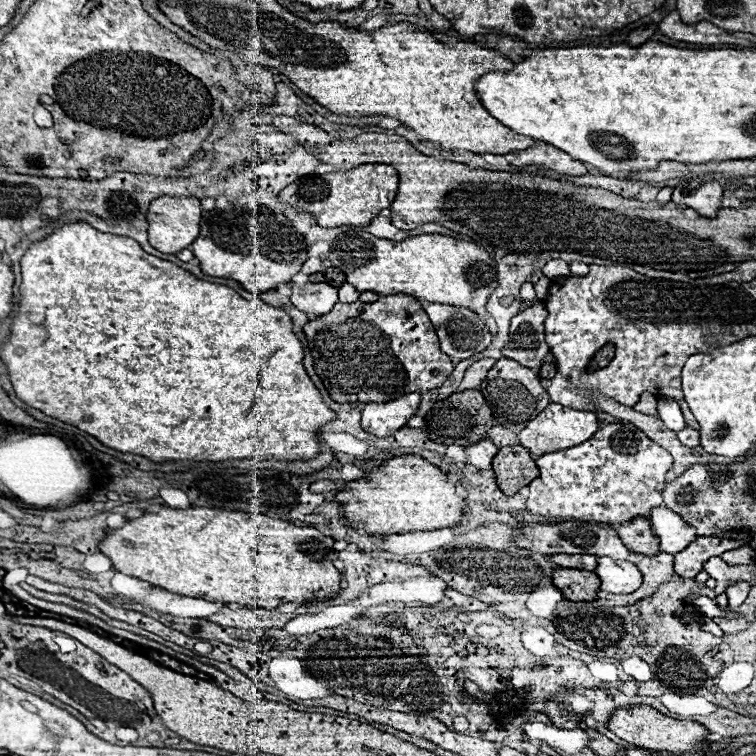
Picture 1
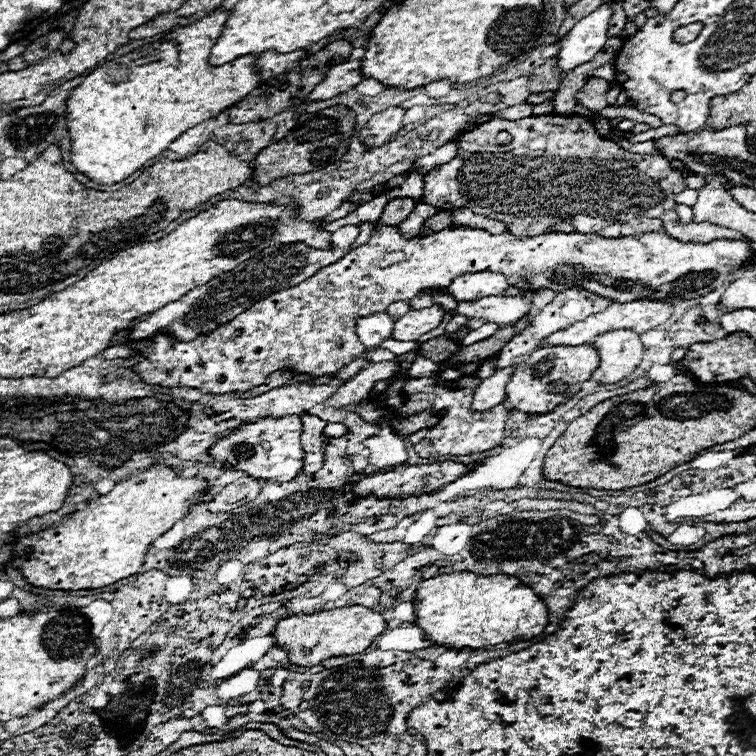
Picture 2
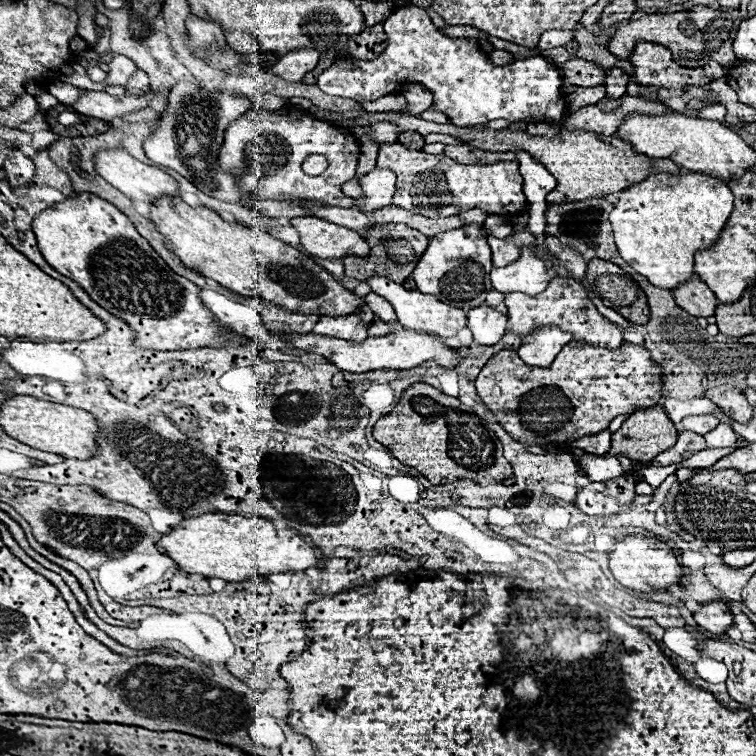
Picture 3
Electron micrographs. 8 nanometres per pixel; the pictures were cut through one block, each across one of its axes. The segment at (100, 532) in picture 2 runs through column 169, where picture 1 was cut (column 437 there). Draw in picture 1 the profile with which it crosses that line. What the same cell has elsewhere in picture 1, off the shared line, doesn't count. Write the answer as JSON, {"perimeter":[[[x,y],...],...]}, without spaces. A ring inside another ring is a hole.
{"perimeter":[[[416,454],[394,456],[376,472],[368,472],[364,478],[348,482],[336,496],[336,502],[342,504],[352,528],[372,536],[452,528],[460,524],[464,516],[464,498],[456,494],[456,484],[446,480],[446,472]]]}

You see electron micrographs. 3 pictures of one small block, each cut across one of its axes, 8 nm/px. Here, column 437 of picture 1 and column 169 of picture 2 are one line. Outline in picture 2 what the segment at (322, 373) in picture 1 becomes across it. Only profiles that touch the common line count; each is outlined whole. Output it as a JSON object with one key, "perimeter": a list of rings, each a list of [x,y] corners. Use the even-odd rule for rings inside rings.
{"perimeter":[[[380,226],[366,244],[358,246],[356,250],[348,252],[342,260],[318,270],[314,276],[310,276],[308,280],[304,280],[302,284],[294,286],[294,288],[286,288],[286,290],[280,290],[276,294],[270,294],[268,298],[262,298],[260,302],[256,302],[250,310],[242,312],[240,316],[236,316],[234,320],[218,326],[216,330],[212,330],[210,334],[200,334],[198,338],[190,340],[190,342],[178,342],[174,340],[172,336],[168,336],[166,332],[158,332],[156,336],[148,338],[148,340],[140,340],[140,342],[134,342],[132,348],[138,352],[138,356],[134,356],[134,364],[132,364],[132,370],[138,372],[140,380],[144,384],[160,384],[160,386],[166,386],[166,388],[196,388],[204,394],[232,394],[232,392],[246,392],[246,390],[252,390],[256,386],[260,386],[272,372],[278,372],[278,370],[290,370],[290,372],[306,372],[306,374],[312,374],[312,376],[330,376],[330,374],[336,374],[340,368],[348,366],[352,360],[360,358],[368,348],[360,342],[356,334],[356,322],[360,320],[360,316],[368,316],[368,314],[376,314],[376,312],[384,312],[388,308],[388,304],[392,304],[392,300],[412,300],[414,296],[418,296],[422,290],[428,290],[428,288],[448,288],[448,284],[456,278],[456,276],[462,276],[462,274],[472,274],[472,272],[504,272],[504,276],[508,276],[508,282],[510,286],[516,286],[524,292],[526,290],[554,290],[554,292],[564,292],[572,286],[582,286],[582,288],[588,288],[590,292],[596,292],[600,296],[608,296],[610,300],[614,302],[632,302],[636,298],[660,298],[660,300],[668,300],[668,298],[698,298],[698,296],[704,296],[716,288],[722,288],[728,284],[728,276],[738,270],[742,266],[744,260],[752,258],[752,244],[746,244],[746,242],[738,242],[738,240],[714,240],[714,242],[708,242],[708,244],[694,244],[694,242],[678,242],[674,238],[670,238],[666,232],[652,232],[652,234],[636,234],[636,236],[628,236],[628,238],[602,238],[598,234],[578,234],[578,232],[572,232],[572,234],[564,234],[564,232],[548,232],[548,234],[540,234],[540,236],[524,236],[524,238],[516,238],[514,234],[510,232],[504,232],[504,234],[490,234],[488,230],[482,230],[482,228],[466,228],[466,226],[450,226],[446,230],[440,230],[432,236],[416,236],[416,238],[406,238],[402,236],[394,226]]]}

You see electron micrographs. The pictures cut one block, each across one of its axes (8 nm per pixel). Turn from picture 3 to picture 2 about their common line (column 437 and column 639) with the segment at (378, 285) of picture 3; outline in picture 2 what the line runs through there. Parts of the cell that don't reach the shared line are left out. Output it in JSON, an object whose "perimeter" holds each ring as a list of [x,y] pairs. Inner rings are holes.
{"perimeter":[[[638,298],[638,300],[632,300],[632,302],[626,302],[626,304],[620,304],[620,302],[610,302],[610,306],[598,314],[592,314],[588,316],[586,320],[582,322],[576,322],[564,330],[558,330],[554,332],[552,336],[544,338],[540,342],[540,346],[556,346],[556,344],[586,344],[586,342],[592,342],[594,336],[598,334],[604,334],[608,330],[618,330],[618,328],[630,328],[638,334],[644,334],[646,330],[652,330],[654,326],[666,322],[670,316],[672,316],[674,308],[670,302],[662,302],[662,300],[648,300],[648,298]]]}

